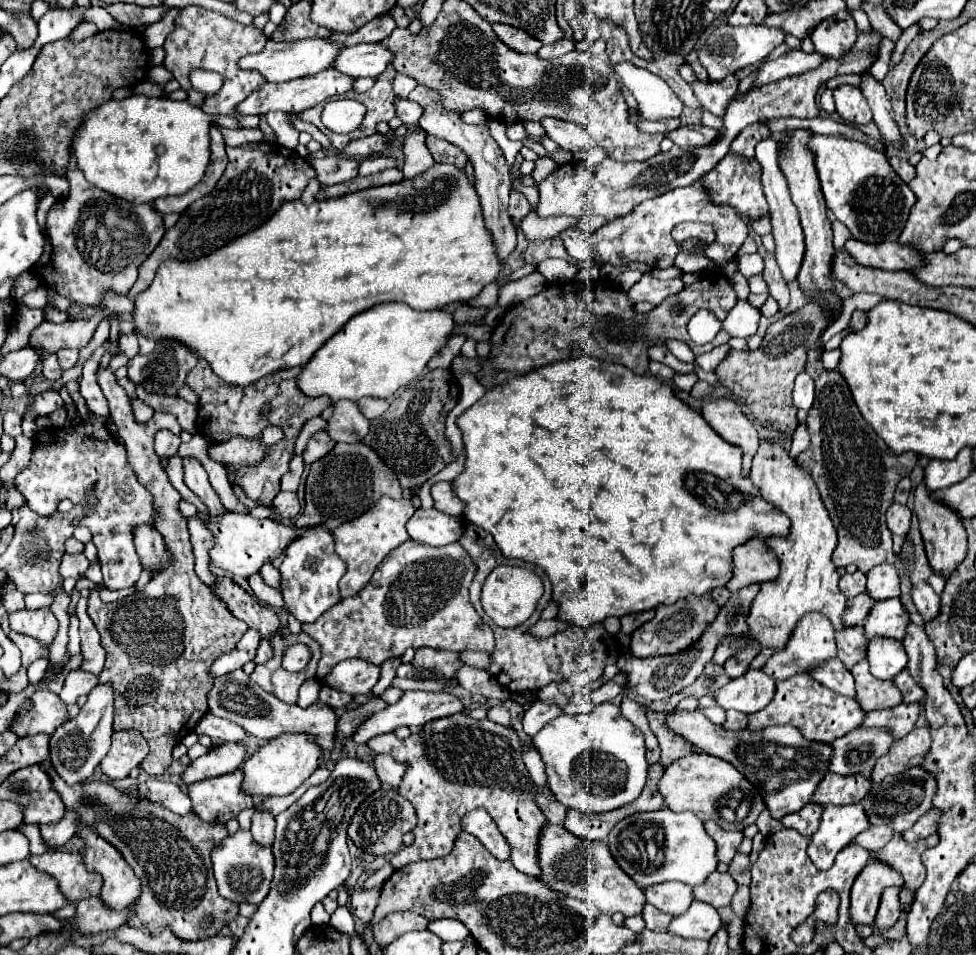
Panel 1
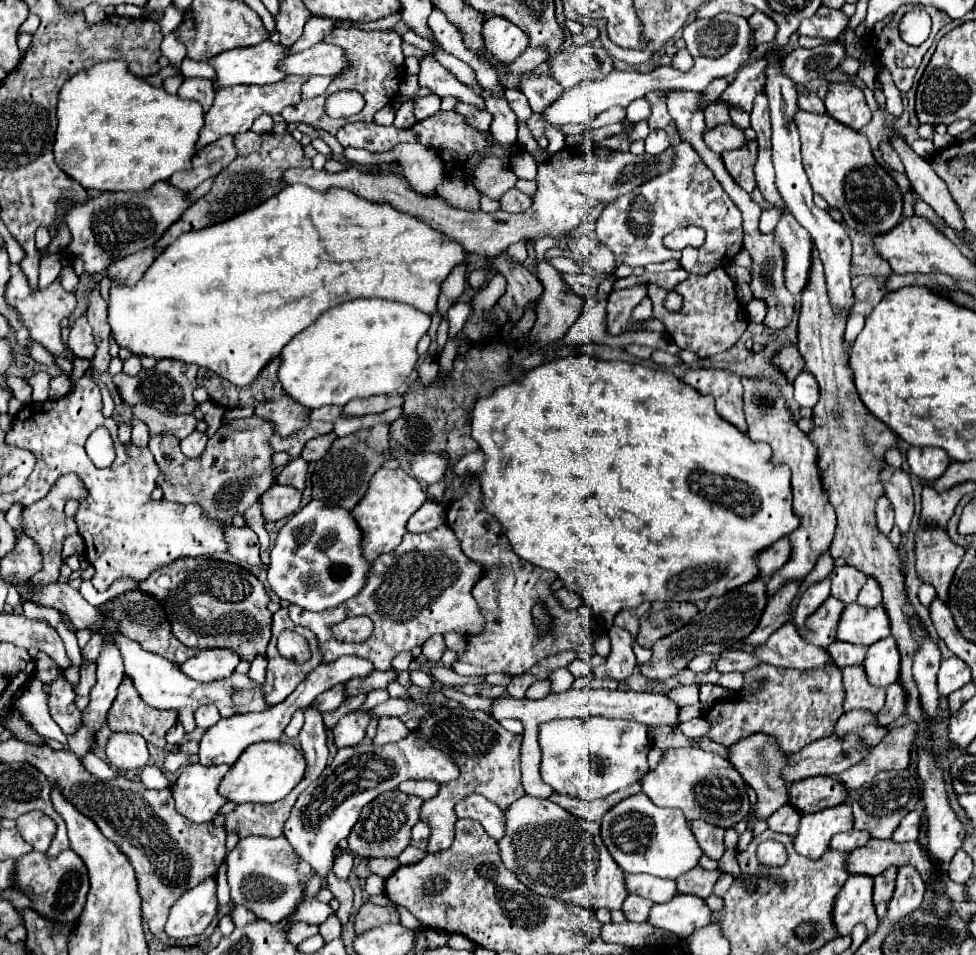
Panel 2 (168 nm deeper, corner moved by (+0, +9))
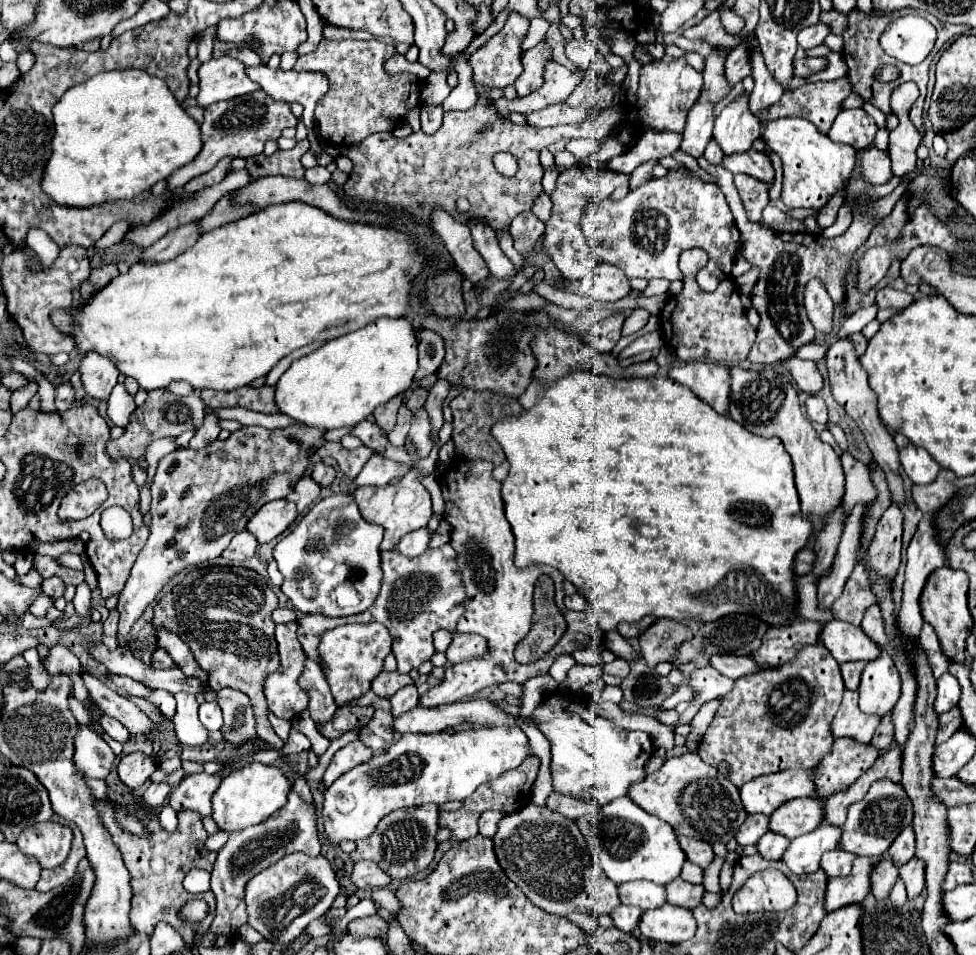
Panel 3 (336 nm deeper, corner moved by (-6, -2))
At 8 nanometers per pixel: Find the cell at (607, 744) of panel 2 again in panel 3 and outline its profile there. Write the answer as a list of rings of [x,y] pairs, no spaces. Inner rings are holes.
[[[552,695],[538,709],[538,729],[546,735],[552,749],[552,785],[554,791],[594,801],[596,805],[612,803],[628,793],[628,785],[646,777],[646,763],[654,753],[654,745],[644,731],[626,731],[612,721],[595,715],[567,695]]]

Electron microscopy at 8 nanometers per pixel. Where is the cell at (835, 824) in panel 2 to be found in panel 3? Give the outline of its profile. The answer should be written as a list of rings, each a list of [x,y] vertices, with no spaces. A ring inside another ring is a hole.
[[[822,823],[812,833],[796,837],[790,843],[790,847],[784,851],[782,861],[796,875],[818,871],[820,869],[822,853],[826,853],[830,849],[836,849],[836,845],[840,843],[840,829],[842,827]]]

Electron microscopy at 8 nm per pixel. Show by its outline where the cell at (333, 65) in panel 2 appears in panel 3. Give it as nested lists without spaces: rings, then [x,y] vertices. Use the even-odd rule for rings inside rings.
[[[260,65],[260,67],[248,67],[246,69],[248,77],[252,81],[256,81],[270,97],[278,99],[278,101],[286,101],[286,103],[300,103],[304,107],[302,113],[302,123],[308,129],[308,141],[310,141],[310,153],[314,157],[318,157],[322,153],[322,143],[320,143],[320,135],[316,133],[316,121],[314,121],[314,107],[320,101],[320,97],[324,97],[324,93],[328,91],[328,79],[324,77],[324,73],[308,73],[308,71],[284,71],[284,69],[270,69],[268,65]]]

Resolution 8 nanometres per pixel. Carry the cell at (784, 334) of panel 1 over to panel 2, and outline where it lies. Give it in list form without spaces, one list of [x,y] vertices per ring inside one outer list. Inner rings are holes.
[[[794,346],[784,348],[784,350],[774,358],[774,362],[784,370],[784,374],[788,376],[788,380],[794,380],[794,378],[804,370],[804,360],[802,360],[800,352],[798,352]]]

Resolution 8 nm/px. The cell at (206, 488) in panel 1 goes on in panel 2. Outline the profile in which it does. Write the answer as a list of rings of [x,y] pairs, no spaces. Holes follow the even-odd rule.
[[[192,432],[190,436],[186,436],[184,440],[180,440],[180,446],[182,446],[182,452],[190,458],[198,458],[198,454],[202,454],[202,450],[206,448],[206,442],[208,442],[208,436],[206,432]]]

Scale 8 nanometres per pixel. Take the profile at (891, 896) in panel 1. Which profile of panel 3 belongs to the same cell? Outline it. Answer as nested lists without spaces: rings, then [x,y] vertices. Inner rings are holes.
[[[882,861],[872,871],[872,895],[876,901],[886,901],[898,879],[898,867],[892,861]]]

